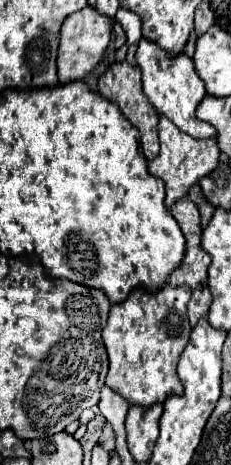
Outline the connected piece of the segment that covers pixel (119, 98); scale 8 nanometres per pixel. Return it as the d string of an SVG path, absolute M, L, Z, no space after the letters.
M127 61L123 63L115 63L113 67L109 67L109 71L99 79L99 85L97 85L97 91L119 105L119 109L123 111L123 115L139 129L141 133L141 151L143 155L151 161L153 157L157 157L159 153L159 113L155 111L155 107L147 101L147 97L143 95L143 83L141 83L141 69L139 67L133 67L129 65Z

